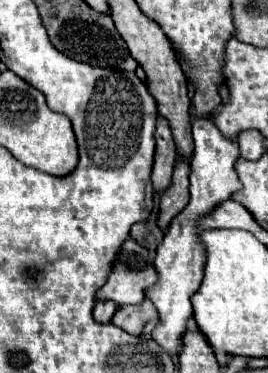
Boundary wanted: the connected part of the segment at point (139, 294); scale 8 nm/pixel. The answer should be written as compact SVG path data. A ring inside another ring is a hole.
M128 239L118 253L108 281L98 289L96 299L112 299L122 305L138 305L144 301L144 291L158 281L156 269L150 263L148 249Z

